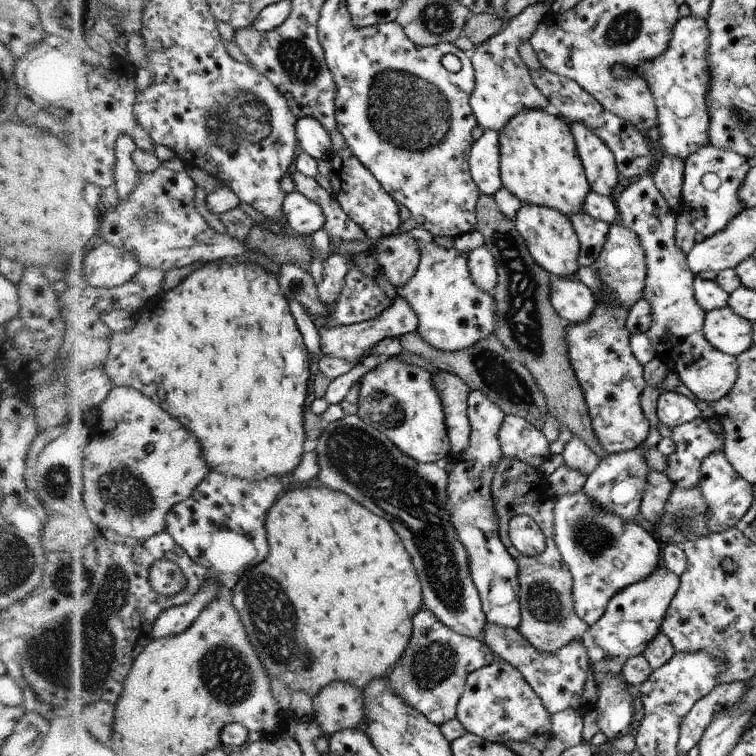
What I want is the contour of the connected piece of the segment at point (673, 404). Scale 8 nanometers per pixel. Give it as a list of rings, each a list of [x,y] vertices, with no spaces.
[[[664,391],[657,400],[657,417],[668,428],[702,418],[698,404],[680,392]]]

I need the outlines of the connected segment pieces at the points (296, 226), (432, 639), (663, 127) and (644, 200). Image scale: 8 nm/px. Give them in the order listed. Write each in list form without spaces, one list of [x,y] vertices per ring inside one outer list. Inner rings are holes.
[[[300,191],[287,194],[284,212],[288,223],[298,234],[312,235],[327,222],[320,205]]]
[[[420,609],[414,618],[414,636],[403,656],[388,673],[392,690],[418,712],[441,725],[457,718],[458,704],[470,672],[488,666],[494,653],[485,641],[454,632],[431,611]]]
[[[689,15],[680,18],[675,24],[674,34],[668,50],[636,68],[616,64],[612,68],[615,78],[632,78],[642,76],[650,86],[659,110],[658,130],[664,156],[680,158],[685,164],[698,148],[711,144],[711,109],[708,108],[708,88],[710,88],[710,66],[708,66],[708,43],[711,33],[708,30],[707,18]]]
[[[650,174],[642,175],[636,178],[636,182],[625,188],[620,196],[614,200],[616,210],[618,210],[618,222],[629,228],[632,232],[639,236],[640,244],[643,244],[645,255],[645,263],[647,266],[647,275],[645,278],[644,300],[650,302],[652,308],[652,324],[644,334],[650,338],[650,344],[655,350],[656,358],[660,358],[666,364],[668,371],[675,371],[680,377],[681,383],[688,390],[692,391],[694,396],[699,400],[712,403],[719,401],[726,396],[728,392],[735,386],[736,379],[739,376],[739,361],[735,356],[727,355],[709,341],[703,333],[703,323],[706,322],[706,313],[700,308],[695,297],[695,274],[687,264],[687,255],[676,246],[676,216],[677,213],[672,212],[672,207],[662,196],[659,188],[656,188],[655,177]]]

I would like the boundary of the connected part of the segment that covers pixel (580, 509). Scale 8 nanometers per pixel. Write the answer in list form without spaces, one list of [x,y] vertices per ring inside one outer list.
[[[586,492],[564,494],[554,500],[554,540],[563,561],[574,574],[576,616],[592,625],[606,614],[613,596],[647,579],[656,570],[660,560],[660,544],[638,522],[624,522],[622,518],[606,512],[602,506],[593,506]]]

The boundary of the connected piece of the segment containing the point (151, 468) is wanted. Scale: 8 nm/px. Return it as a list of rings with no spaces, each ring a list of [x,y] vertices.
[[[115,385],[110,396],[101,404],[100,419],[95,424],[92,442],[84,454],[85,501],[88,512],[84,519],[102,528],[115,530],[126,537],[150,540],[168,528],[168,514],[178,503],[188,500],[211,471],[204,456],[204,446],[196,434],[189,430],[168,410],[128,385]]]

